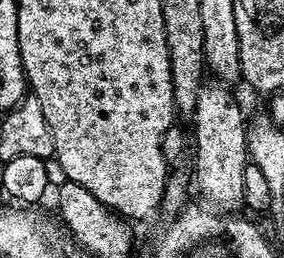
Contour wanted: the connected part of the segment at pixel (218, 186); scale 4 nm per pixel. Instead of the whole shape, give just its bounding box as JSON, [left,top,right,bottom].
[191,81,250,213]

